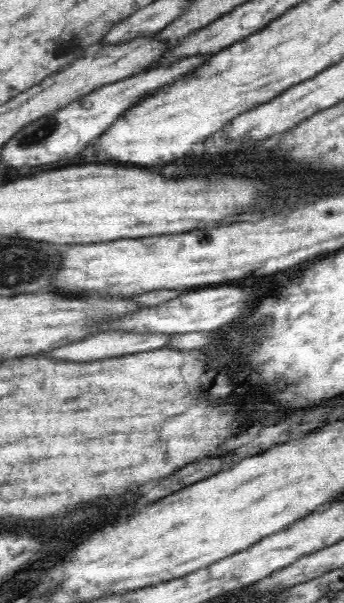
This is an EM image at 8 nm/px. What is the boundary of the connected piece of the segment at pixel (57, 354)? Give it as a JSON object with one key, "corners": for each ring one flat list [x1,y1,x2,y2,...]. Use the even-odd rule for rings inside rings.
{"corners":[[99,333,95,337,71,343,69,347,59,347,57,351,47,353,55,359,71,359,71,361,89,361,89,359,105,359,117,357,125,353,139,353,139,351,153,351,157,347,165,347,171,339,171,334,161,333]]}

